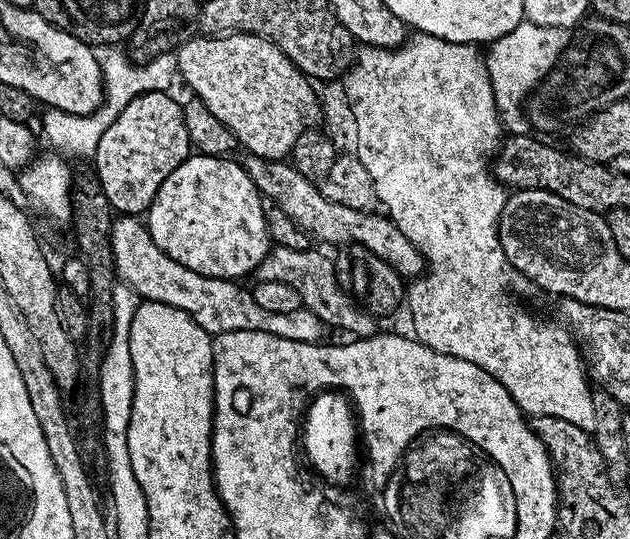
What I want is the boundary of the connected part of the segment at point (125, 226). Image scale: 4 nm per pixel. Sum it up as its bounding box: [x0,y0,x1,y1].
[110,215,324,343]

